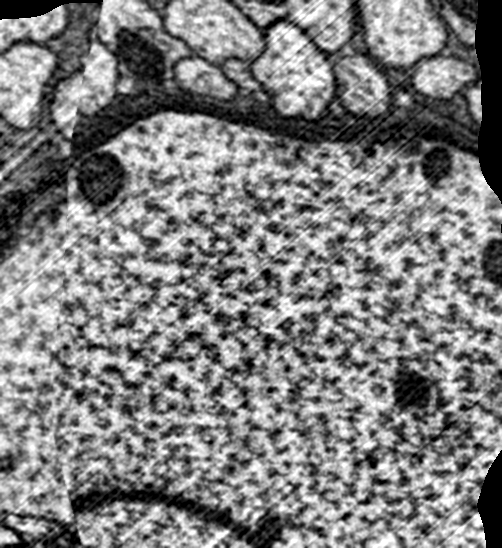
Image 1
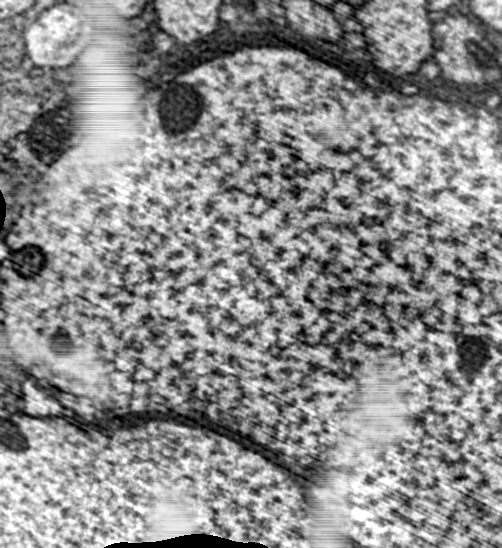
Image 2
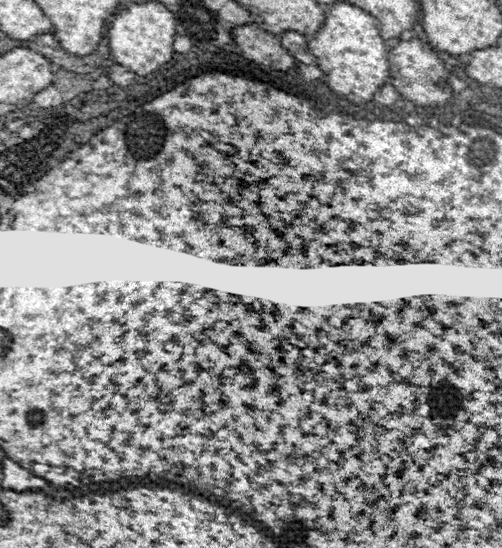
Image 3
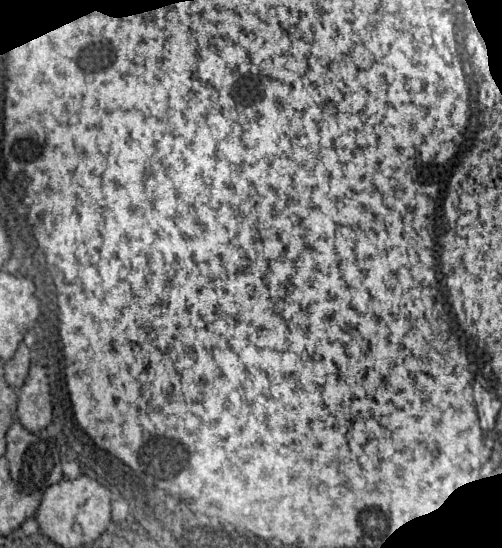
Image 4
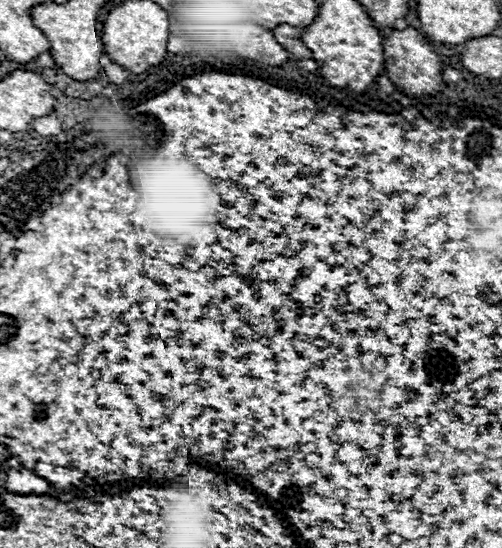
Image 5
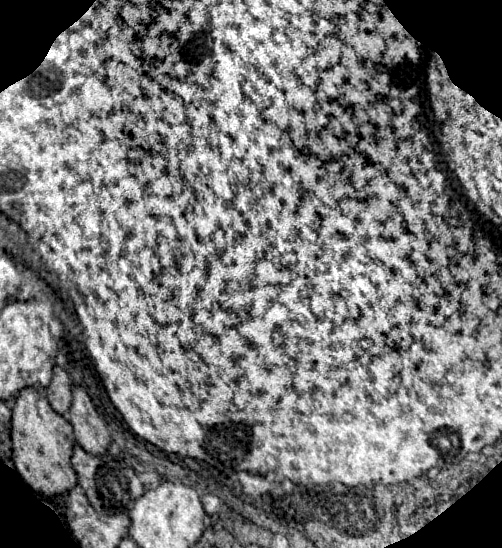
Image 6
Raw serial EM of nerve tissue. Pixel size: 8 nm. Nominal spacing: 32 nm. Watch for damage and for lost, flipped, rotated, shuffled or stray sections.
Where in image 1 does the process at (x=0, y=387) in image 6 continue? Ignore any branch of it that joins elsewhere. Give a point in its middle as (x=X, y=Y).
(x=301, y=82)

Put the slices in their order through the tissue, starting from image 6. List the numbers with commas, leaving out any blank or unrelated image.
6, 4, 1, 5, 3, 2

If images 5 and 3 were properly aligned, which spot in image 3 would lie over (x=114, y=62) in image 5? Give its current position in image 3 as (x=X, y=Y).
(x=118, y=63)

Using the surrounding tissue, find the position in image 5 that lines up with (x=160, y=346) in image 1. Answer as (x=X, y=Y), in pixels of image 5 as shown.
(x=192, y=306)

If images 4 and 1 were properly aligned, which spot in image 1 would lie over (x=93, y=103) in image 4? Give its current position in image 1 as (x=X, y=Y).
(x=456, y=241)

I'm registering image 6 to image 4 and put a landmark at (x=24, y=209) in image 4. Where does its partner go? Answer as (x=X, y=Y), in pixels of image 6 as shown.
(x=27, y=233)

